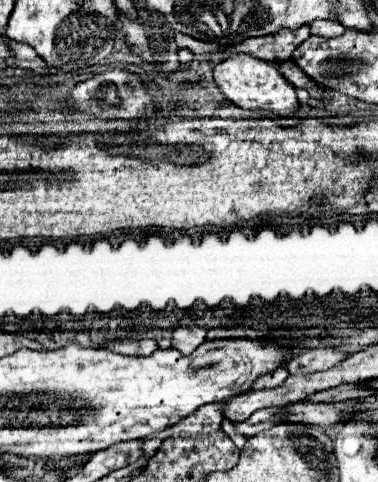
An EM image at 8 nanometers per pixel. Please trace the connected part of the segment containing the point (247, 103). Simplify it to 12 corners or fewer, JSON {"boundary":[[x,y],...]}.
{"boundary":[[248,54],[214,68],[222,94],[246,110],[294,116],[294,86]]}

